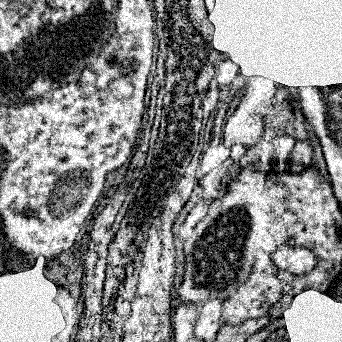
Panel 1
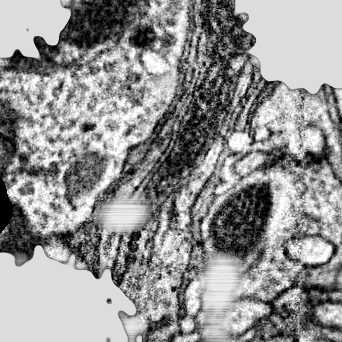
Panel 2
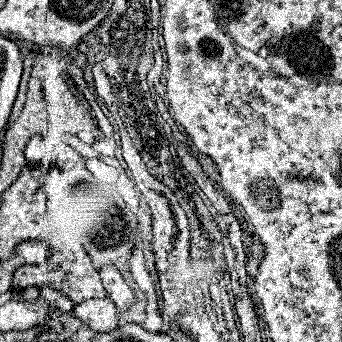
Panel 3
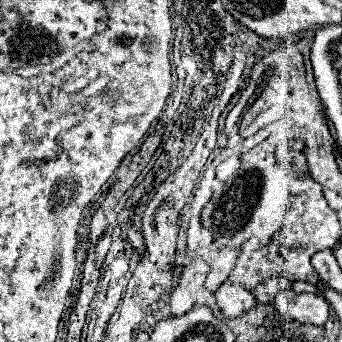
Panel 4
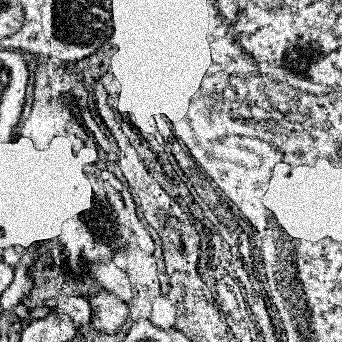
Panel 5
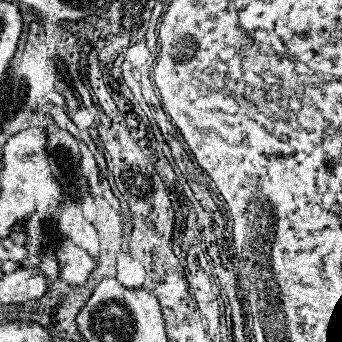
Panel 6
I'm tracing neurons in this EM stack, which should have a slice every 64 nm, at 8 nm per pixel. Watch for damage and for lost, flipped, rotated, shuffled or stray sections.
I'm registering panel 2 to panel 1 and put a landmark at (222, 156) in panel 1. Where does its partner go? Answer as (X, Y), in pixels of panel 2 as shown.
(246, 141)

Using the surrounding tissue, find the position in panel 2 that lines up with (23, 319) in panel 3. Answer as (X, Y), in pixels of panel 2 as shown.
(319, 316)

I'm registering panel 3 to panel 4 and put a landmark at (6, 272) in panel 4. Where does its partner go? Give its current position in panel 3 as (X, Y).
(324, 282)

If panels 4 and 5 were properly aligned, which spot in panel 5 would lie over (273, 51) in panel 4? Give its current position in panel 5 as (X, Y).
(65, 76)

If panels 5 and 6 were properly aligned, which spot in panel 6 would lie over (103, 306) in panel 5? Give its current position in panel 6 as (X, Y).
(73, 268)

